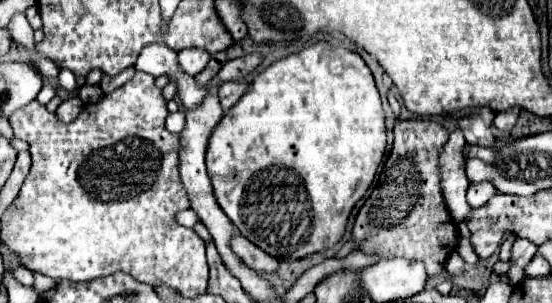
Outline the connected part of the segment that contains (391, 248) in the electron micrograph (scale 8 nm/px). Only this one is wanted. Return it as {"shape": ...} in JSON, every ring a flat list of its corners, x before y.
{"shape":[[398,120,396,122,392,154,384,164,384,170,376,182,376,188,360,208,354,222,352,238,362,246,360,250,378,254,380,258,402,256,410,260,420,260,426,264,428,276,436,276,444,270,444,262,458,242,456,224,450,222,450,214,446,212,440,178,438,178,438,154,446,144,446,140,448,140,448,130,438,122,432,122,432,120]]}

